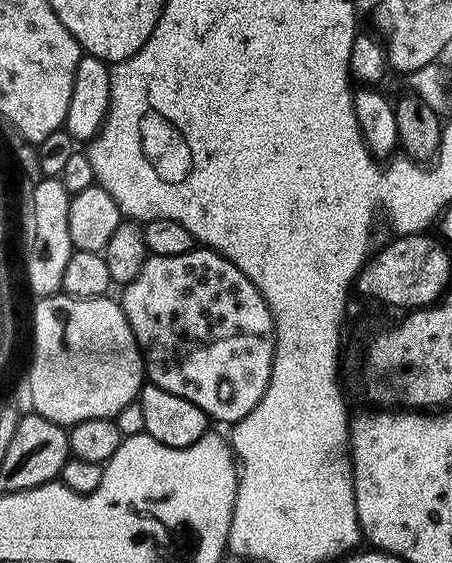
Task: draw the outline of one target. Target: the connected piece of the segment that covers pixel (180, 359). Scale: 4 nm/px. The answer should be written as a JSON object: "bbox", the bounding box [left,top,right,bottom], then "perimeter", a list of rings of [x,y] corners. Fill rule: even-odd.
{"bbox":[121,250,277,426],"perimeter":[[[208,250],[183,254],[183,258],[150,256],[147,266],[143,266],[143,274],[139,274],[135,282],[128,284],[124,292],[123,298],[121,297],[121,305],[125,317],[128,318],[128,324],[133,333],[137,335],[137,345],[142,350],[146,373],[150,381],[159,385],[161,389],[167,390],[168,393],[194,402],[214,421],[222,420],[223,423],[229,424],[228,426],[236,426],[242,420],[246,420],[251,410],[255,410],[255,406],[259,406],[259,402],[267,394],[267,386],[273,373],[273,355],[277,352],[277,327],[273,324],[273,311],[269,309],[266,300],[259,294],[258,288],[247,278],[247,274],[240,272],[230,260],[225,260],[219,253]]]}

